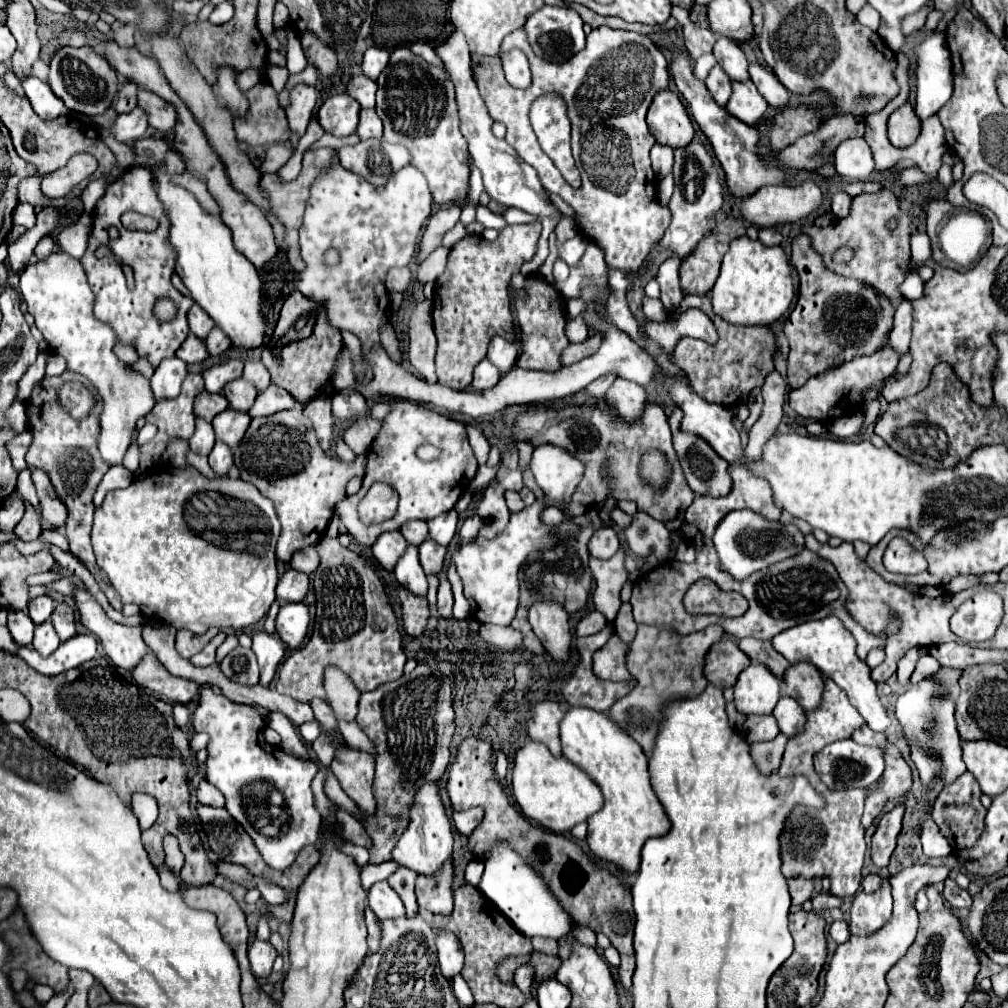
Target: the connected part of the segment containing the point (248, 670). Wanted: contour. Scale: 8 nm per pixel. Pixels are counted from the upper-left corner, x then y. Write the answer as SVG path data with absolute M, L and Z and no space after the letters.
M242 645L232 649L226 655L226 659L220 663L220 667L226 673L226 677L232 677L234 681L244 685L254 685L260 679L260 669L258 669L254 651Z

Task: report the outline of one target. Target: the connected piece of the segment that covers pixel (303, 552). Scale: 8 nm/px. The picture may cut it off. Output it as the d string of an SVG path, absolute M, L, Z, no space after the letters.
M306 547L306 549L300 549L298 553L292 555L290 559L290 567L306 573L306 575L312 575L320 565L320 555L316 551L316 547Z

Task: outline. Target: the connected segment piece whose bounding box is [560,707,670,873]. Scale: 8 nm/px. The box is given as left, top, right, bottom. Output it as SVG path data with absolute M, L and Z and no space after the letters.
M570 707L560 721L562 753L578 763L600 787L604 807L588 819L588 847L590 851L626 871L636 873L640 865L640 851L646 839L666 835L670 821L650 785L648 759L638 743L628 737L608 715L590 707Z

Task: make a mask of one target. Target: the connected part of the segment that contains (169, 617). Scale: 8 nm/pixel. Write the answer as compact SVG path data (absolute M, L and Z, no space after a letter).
M162 465L162 467L154 467L144 479L134 479L126 489L116 489L110 491L102 503L102 507L96 509L94 515L94 529L92 529L92 545L94 545L94 553L96 553L96 561L100 565L100 569L110 577L114 589L120 593L124 603L136 603L142 611L144 617L156 617L158 621L172 625L176 629L188 629L196 635L206 633L210 627L218 627L218 629L244 629L250 625L260 623L270 605L276 599L276 581L278 581L278 573L276 573L276 541L280 537L280 521L274 513L274 505L262 497L262 493L242 481L242 479L230 479L230 477L214 477L208 479L204 477L198 469L194 467L172 467L172 465Z

